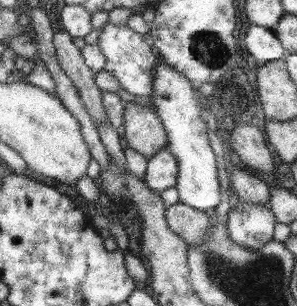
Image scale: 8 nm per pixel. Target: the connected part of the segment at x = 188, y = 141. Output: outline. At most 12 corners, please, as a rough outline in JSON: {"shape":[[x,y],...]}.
{"shape":[[157,60],[151,102],[179,165],[179,200],[214,210],[223,193],[197,90]]}

